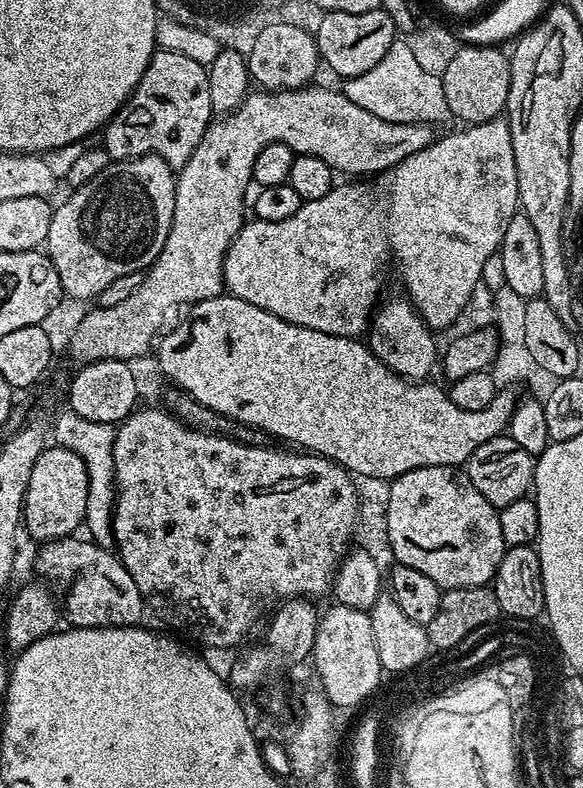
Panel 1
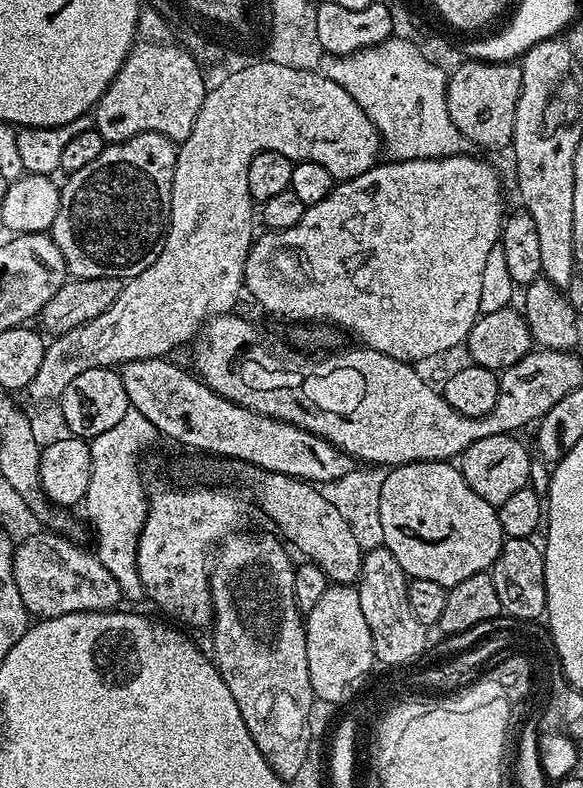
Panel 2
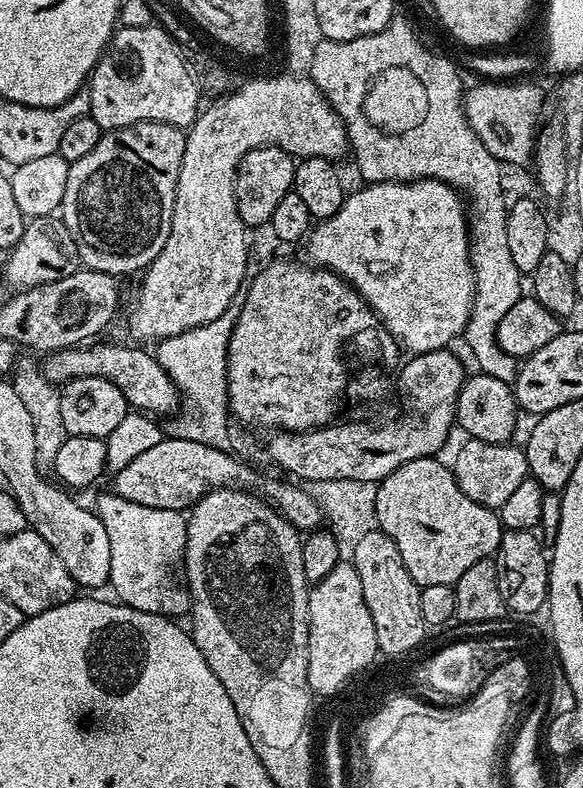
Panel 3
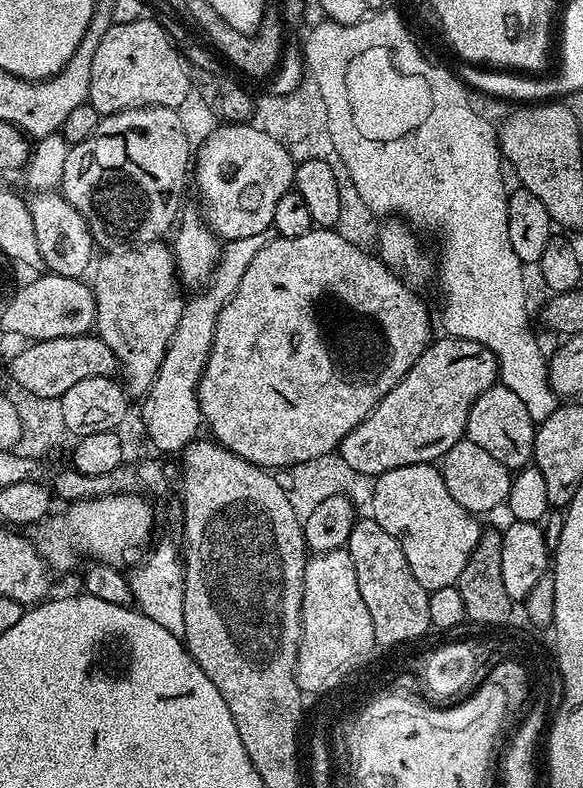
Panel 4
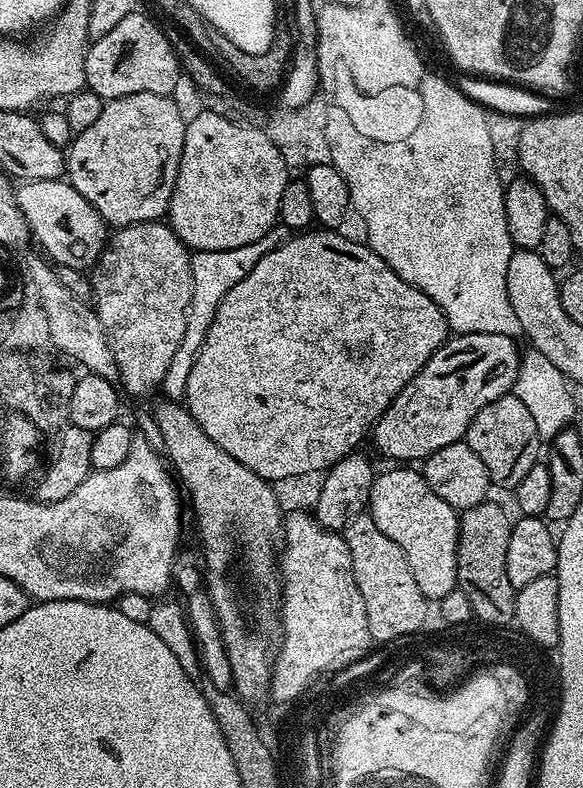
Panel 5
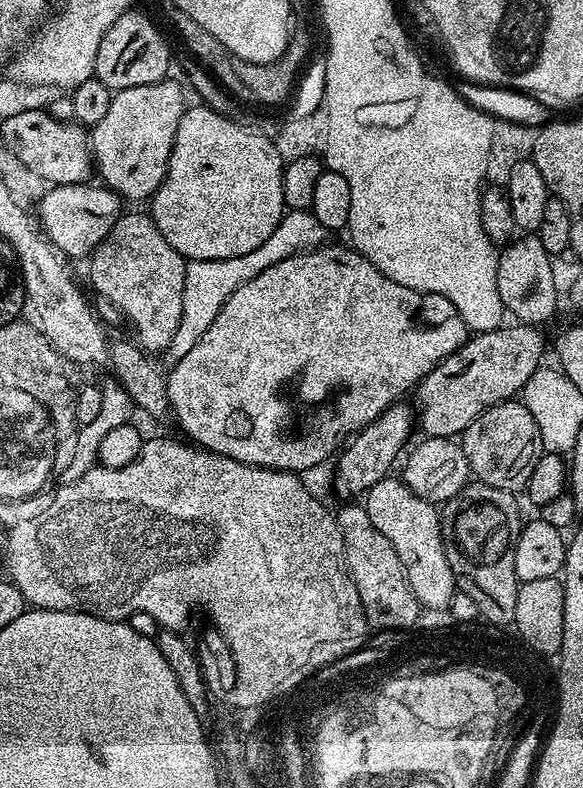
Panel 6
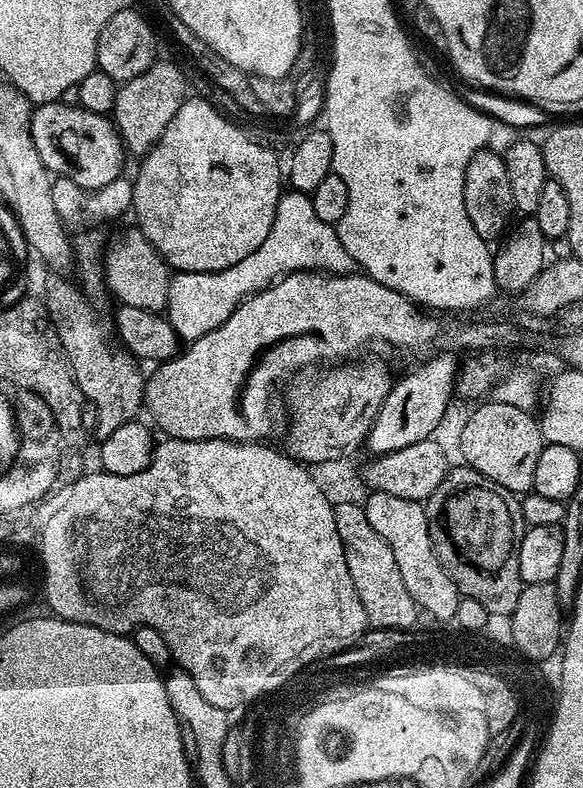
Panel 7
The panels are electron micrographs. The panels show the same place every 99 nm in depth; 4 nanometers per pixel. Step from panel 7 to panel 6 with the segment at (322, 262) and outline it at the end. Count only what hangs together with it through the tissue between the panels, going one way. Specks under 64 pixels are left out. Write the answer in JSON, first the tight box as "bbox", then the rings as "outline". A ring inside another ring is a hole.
{"bbox":[162,210,326,365],"outline":[[[288,210],[278,222],[274,234],[270,234],[270,238],[266,238],[266,242],[262,242],[258,250],[250,250],[250,254],[242,254],[238,258],[187,261],[181,322],[178,323],[177,333],[171,338],[168,348],[162,353],[163,359],[168,359],[169,365],[182,362],[182,357],[194,347],[194,342],[202,338],[202,334],[206,334],[210,322],[218,318],[218,310],[222,310],[226,298],[230,298],[230,294],[234,294],[240,284],[250,282],[250,278],[262,274],[266,266],[282,262],[282,258],[290,258],[299,252],[321,247],[325,243],[324,236],[326,237],[326,229],[322,222],[318,222],[318,218],[314,218],[312,211]]]}

